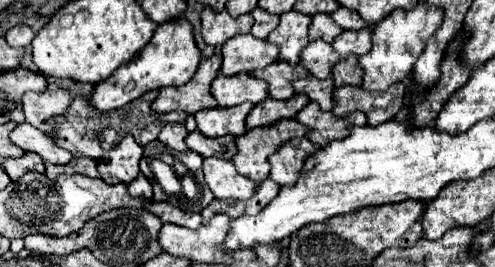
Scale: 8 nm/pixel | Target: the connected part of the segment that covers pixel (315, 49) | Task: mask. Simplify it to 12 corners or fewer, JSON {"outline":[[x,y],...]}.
{"outline":[[324,40],[310,42],[300,64],[316,78],[330,78],[340,54]]}

